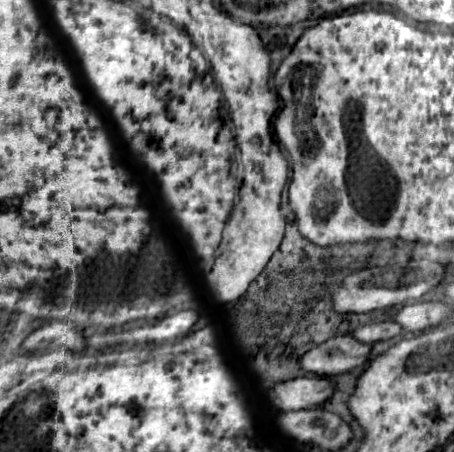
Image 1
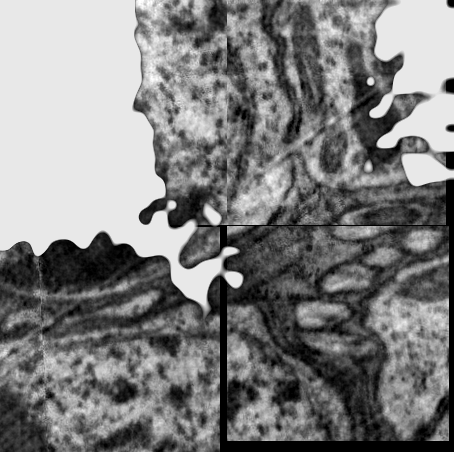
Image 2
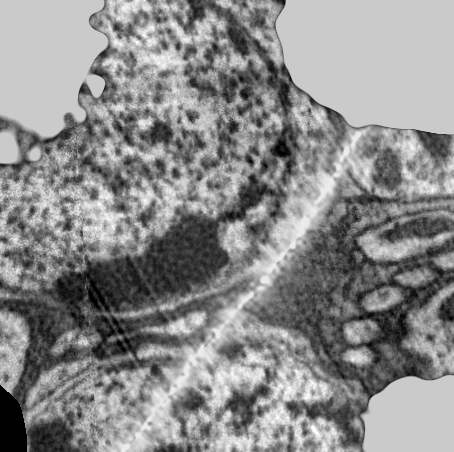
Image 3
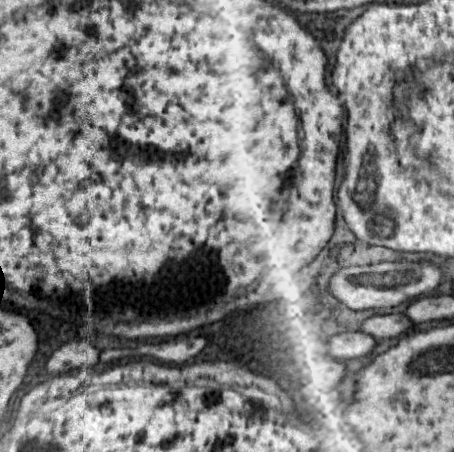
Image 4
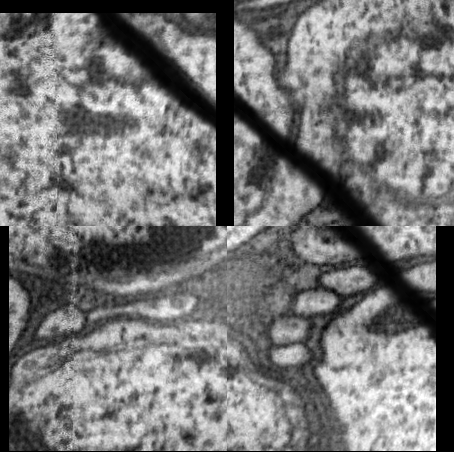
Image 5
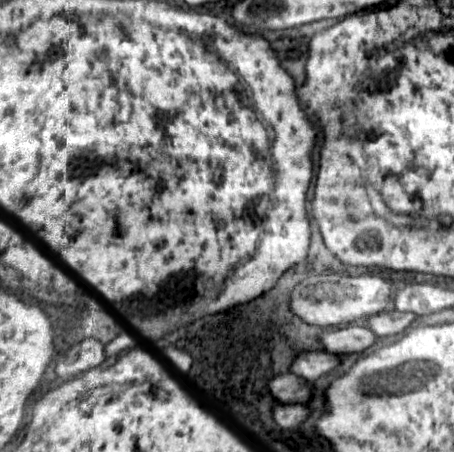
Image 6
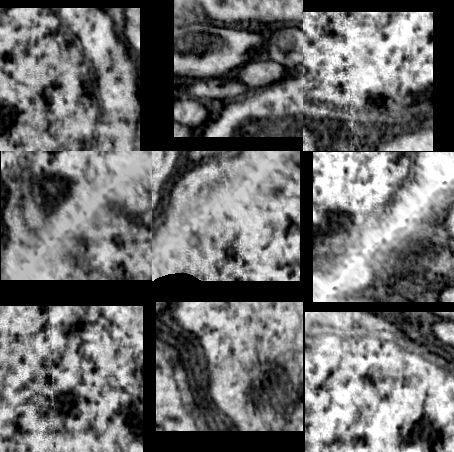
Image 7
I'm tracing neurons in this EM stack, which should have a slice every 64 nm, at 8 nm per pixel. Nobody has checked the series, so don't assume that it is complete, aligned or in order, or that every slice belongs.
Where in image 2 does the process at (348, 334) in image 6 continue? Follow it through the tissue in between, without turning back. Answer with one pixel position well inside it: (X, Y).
(385, 255)

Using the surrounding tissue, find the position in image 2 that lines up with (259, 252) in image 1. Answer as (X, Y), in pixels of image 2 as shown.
(276, 188)

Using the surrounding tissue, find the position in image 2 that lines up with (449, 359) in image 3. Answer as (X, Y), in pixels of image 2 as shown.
(393, 343)

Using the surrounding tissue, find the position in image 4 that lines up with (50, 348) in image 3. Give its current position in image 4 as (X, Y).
(45, 360)

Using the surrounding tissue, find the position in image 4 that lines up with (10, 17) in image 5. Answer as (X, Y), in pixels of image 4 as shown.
(58, 35)

